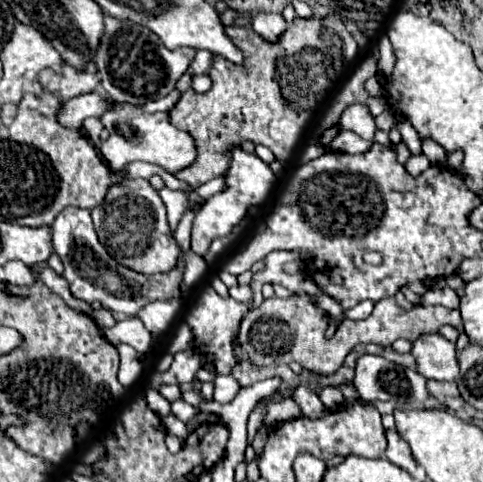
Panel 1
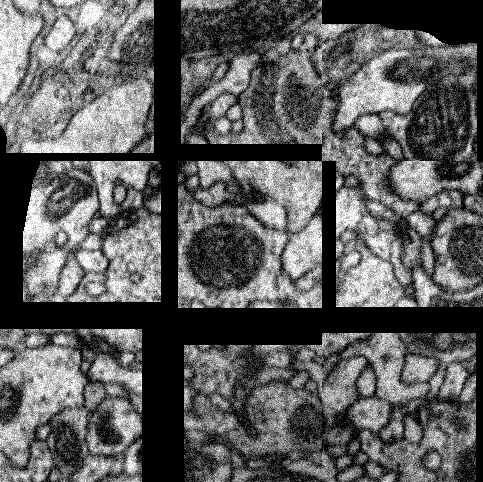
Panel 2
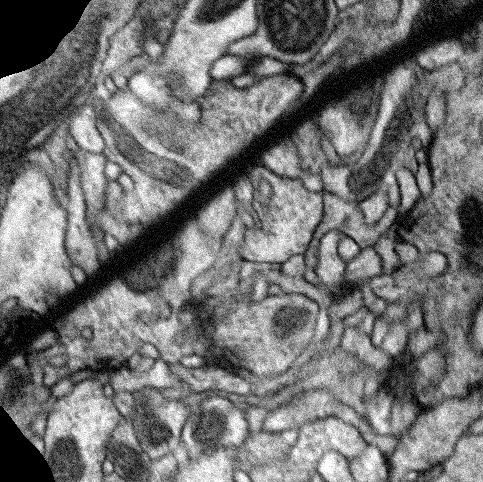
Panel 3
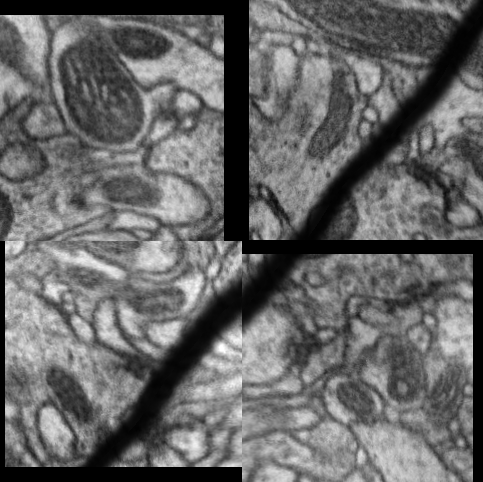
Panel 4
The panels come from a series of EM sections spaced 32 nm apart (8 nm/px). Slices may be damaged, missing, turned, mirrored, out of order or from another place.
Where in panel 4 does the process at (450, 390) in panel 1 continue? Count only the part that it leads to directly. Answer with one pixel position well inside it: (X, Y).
(419, 421)

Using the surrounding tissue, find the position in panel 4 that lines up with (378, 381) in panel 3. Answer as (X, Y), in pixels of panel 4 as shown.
(174, 421)

